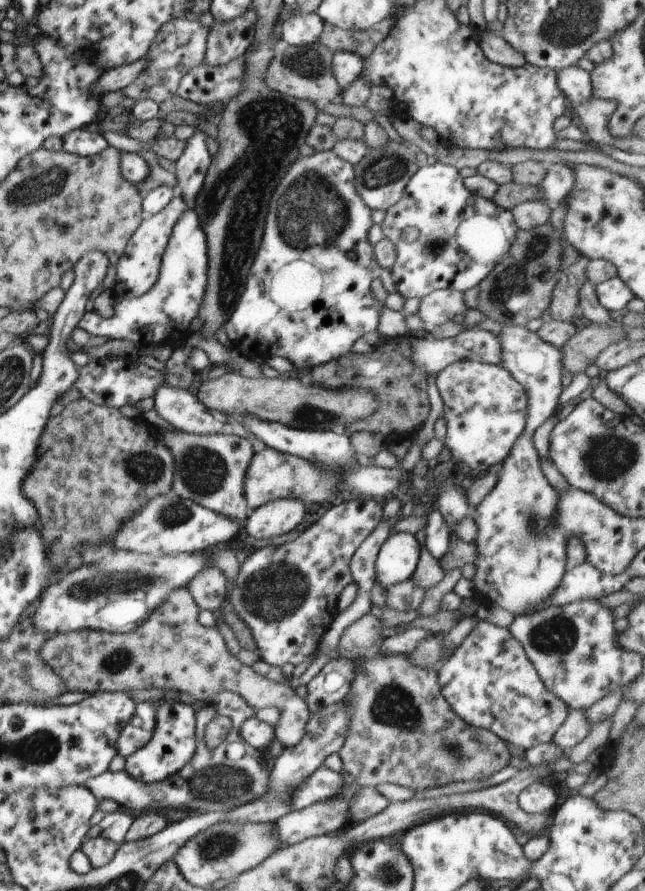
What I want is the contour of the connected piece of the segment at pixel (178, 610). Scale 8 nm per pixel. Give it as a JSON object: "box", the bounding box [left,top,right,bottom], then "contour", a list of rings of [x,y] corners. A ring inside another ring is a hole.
{"box":[37,586,311,749],"contour":[[[184,586],[168,594],[168,598],[160,608],[154,610],[152,616],[148,616],[148,620],[144,620],[132,632],[116,634],[116,632],[100,632],[100,630],[78,630],[78,632],[54,635],[42,644],[37,656],[46,667],[50,667],[64,680],[68,691],[86,692],[91,695],[104,691],[128,694],[134,690],[160,688],[160,690],[176,690],[188,694],[194,698],[196,704],[207,702],[212,696],[224,691],[238,694],[255,713],[269,707],[279,709],[282,720],[275,730],[275,737],[284,744],[284,749],[300,744],[311,714],[306,702],[297,696],[288,683],[264,678],[250,666],[242,664],[227,650],[224,638],[218,630],[198,622],[200,610],[187,586]]]}

